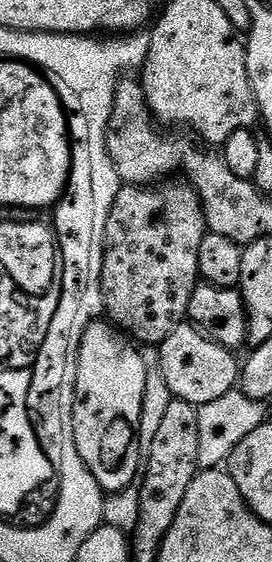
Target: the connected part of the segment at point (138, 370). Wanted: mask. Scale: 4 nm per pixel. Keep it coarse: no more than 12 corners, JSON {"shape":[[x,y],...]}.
{"shape":[[106,320],[79,348],[73,439],[104,494],[140,476],[146,367]]}

